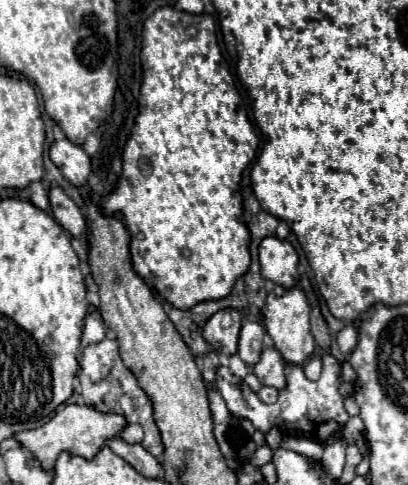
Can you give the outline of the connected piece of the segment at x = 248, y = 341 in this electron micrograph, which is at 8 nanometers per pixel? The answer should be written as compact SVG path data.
M249 320L243 324L237 354L247 366L257 364L257 360L261 356L261 348L263 348L263 336L265 336L265 330L261 324L249 322Z

